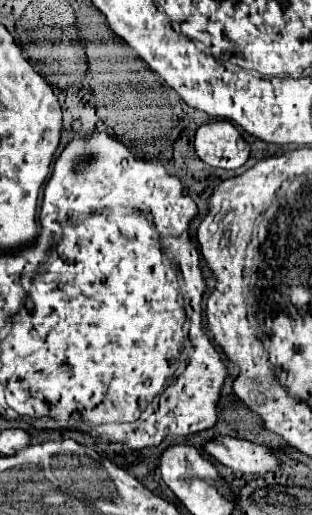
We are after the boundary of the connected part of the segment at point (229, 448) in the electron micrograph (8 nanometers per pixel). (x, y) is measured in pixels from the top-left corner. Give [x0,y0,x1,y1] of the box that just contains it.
[205,435,277,475]

